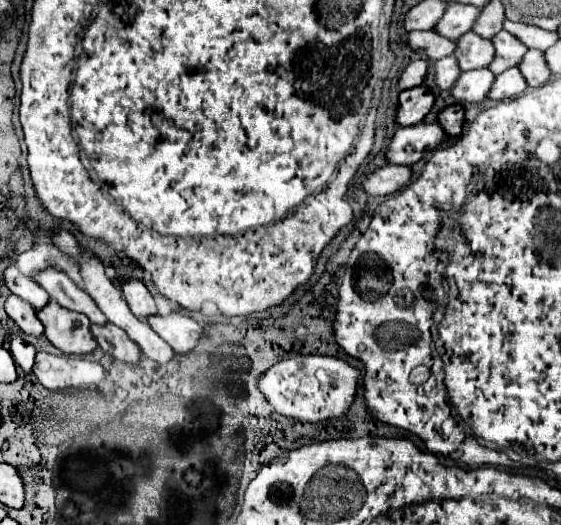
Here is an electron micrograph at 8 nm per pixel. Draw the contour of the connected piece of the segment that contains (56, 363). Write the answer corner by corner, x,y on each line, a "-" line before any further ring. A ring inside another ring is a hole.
36,353
34,363
34,377
46,389
67,390
86,385
98,385
104,381
106,371
100,363
74,357
74,355
50,355
50,353

